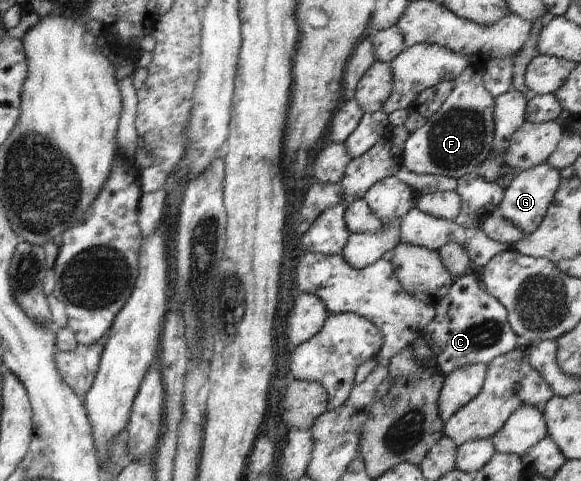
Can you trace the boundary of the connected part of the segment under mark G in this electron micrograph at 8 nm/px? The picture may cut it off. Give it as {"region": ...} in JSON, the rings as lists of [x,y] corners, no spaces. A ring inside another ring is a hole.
{"region":[[[546,162],[532,169],[521,170],[514,175],[509,187],[504,190],[504,197],[500,202],[497,213],[500,217],[504,217],[506,221],[510,221],[514,227],[518,226],[522,233],[526,233],[526,235],[535,233],[537,226],[544,219],[554,195],[556,195],[556,190],[560,187],[561,179],[560,170],[550,167]]]}

